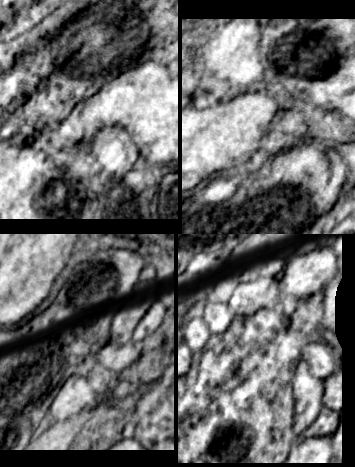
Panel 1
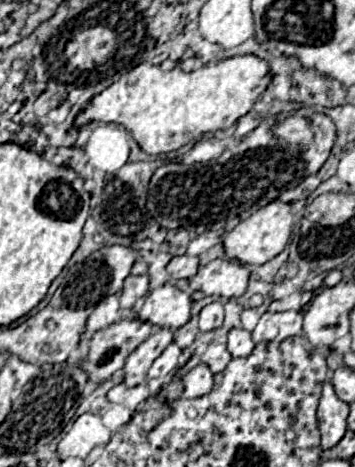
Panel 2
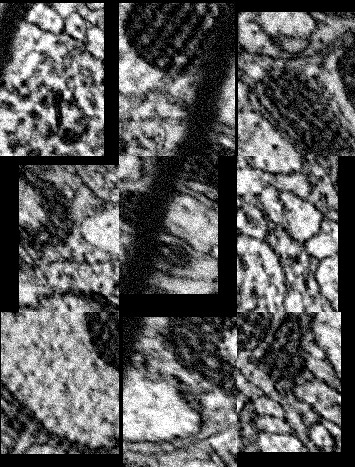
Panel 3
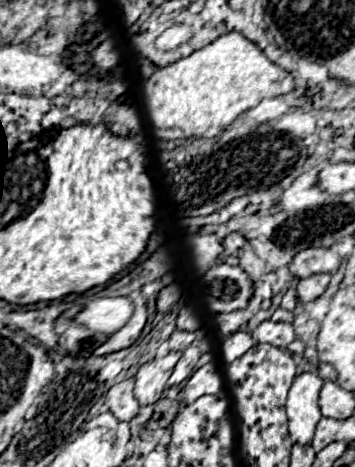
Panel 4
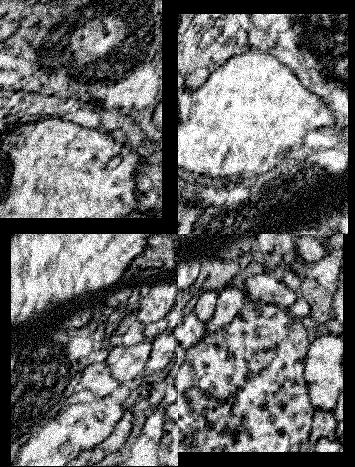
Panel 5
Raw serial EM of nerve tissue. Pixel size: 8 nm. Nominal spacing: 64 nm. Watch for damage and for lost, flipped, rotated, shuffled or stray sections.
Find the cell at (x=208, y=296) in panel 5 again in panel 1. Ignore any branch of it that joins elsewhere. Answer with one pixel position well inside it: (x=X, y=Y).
(x=217, y=317)

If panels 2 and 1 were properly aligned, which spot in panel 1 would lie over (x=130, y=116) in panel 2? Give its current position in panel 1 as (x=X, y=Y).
(x=139, y=118)

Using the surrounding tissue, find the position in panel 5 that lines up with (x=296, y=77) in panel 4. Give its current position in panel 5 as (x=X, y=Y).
(x=327, y=109)

